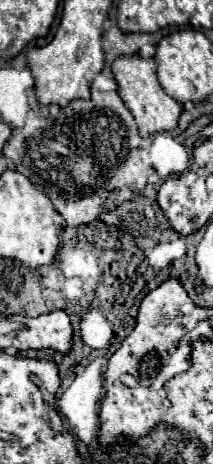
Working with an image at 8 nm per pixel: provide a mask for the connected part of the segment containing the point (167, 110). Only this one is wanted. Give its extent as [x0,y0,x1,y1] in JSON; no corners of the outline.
[112,55,182,139]

